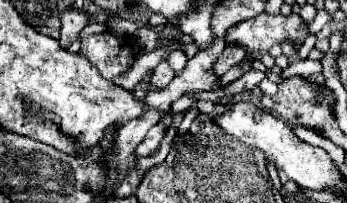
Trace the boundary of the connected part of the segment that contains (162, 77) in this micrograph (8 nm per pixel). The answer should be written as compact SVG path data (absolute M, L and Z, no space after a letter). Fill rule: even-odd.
M161 61L161 63L153 69L151 83L153 83L155 87L163 89L163 87L167 87L167 85L173 81L173 77L175 77L175 71L169 67L169 63L167 63L167 61Z

